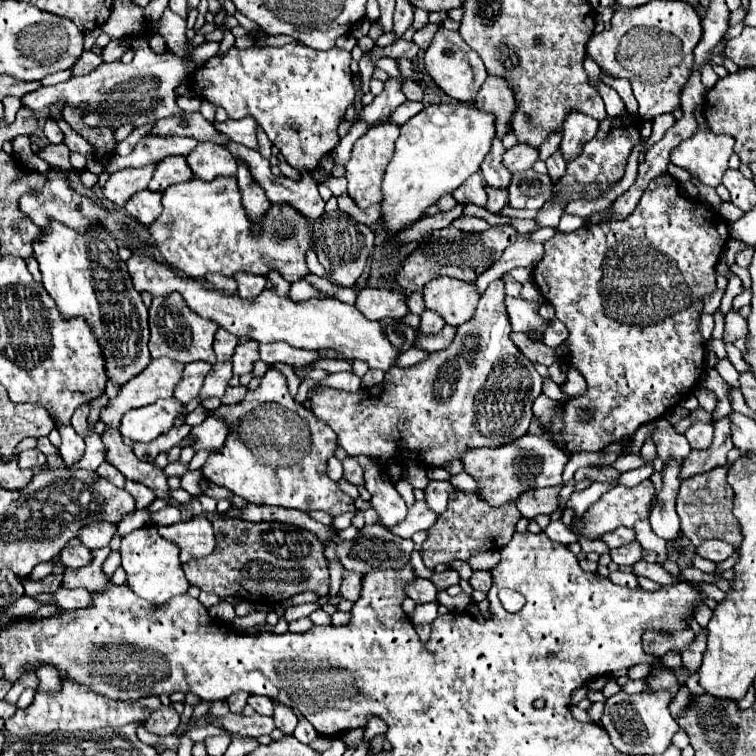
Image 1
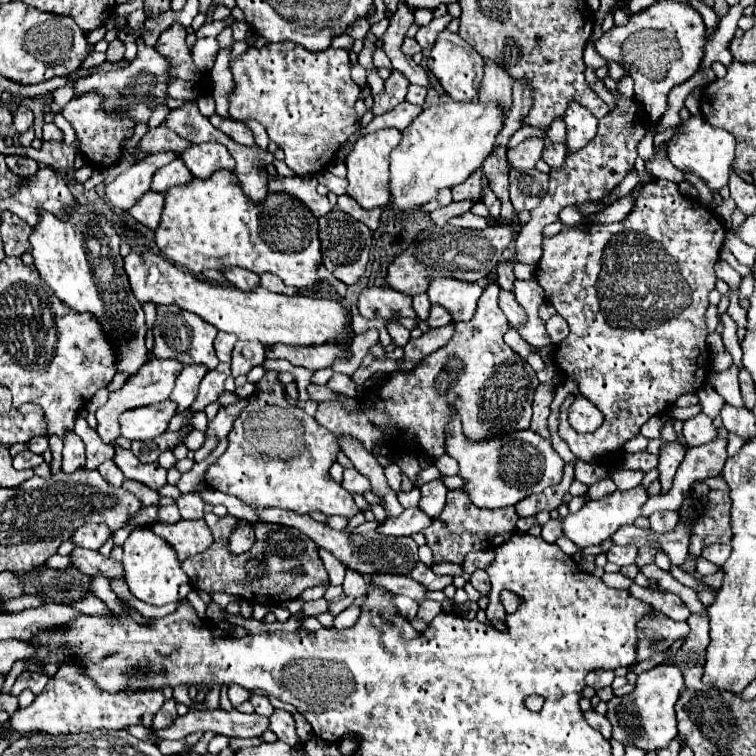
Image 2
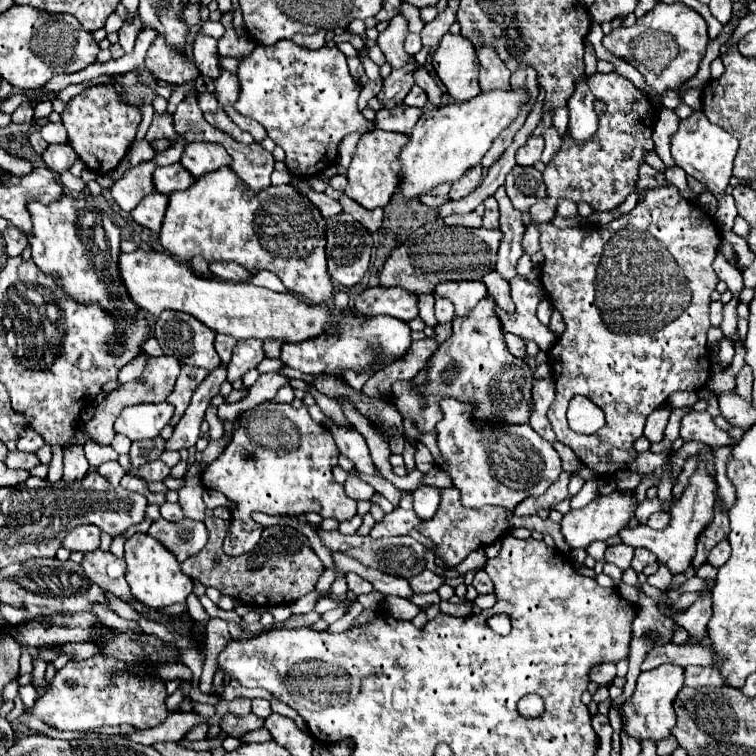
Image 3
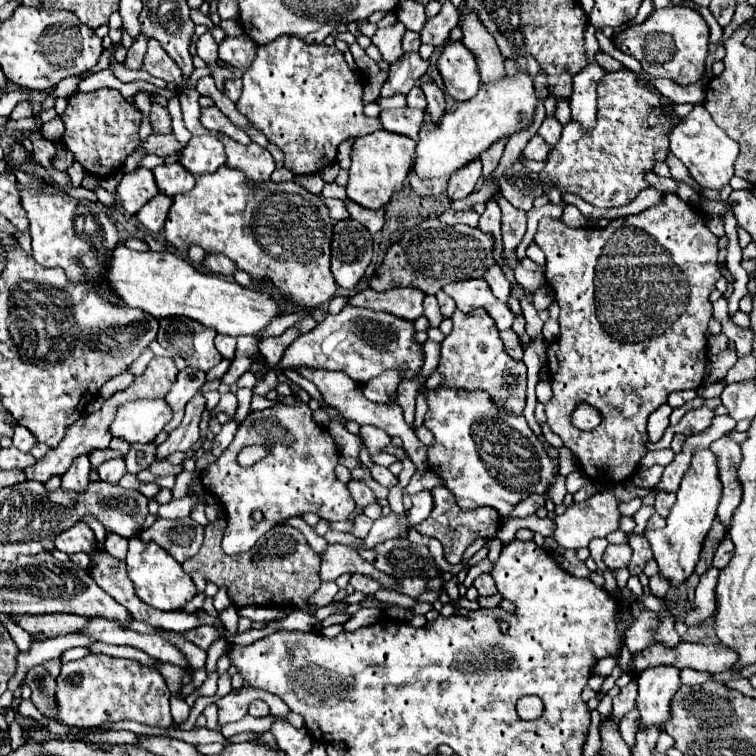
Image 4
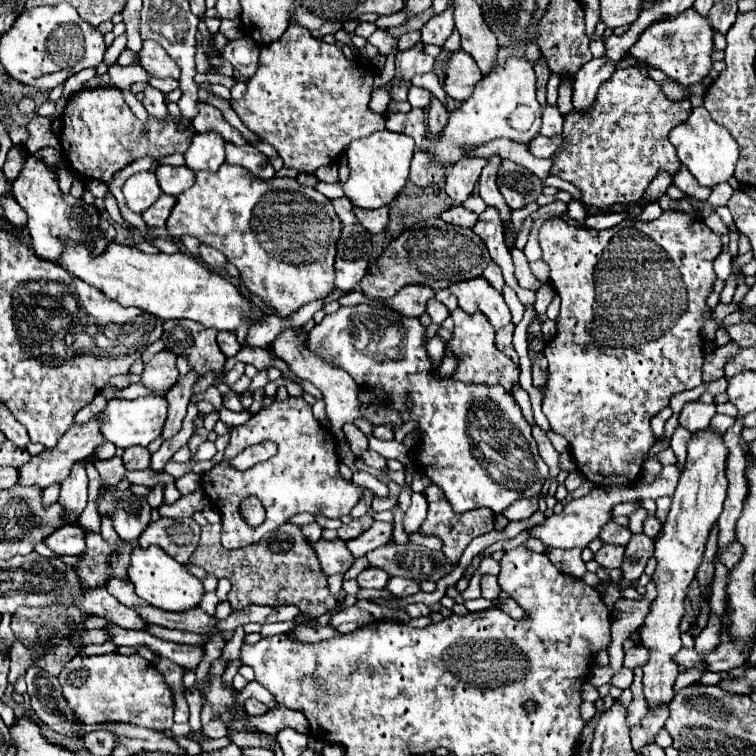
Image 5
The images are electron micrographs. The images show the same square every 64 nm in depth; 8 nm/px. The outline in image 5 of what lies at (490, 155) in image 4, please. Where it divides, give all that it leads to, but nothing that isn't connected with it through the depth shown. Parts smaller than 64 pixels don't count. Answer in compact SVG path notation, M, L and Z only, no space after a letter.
M490 156L488 158L488 164L480 174L480 196L488 206L494 206L500 212L502 222L506 224L510 220L510 208L502 200L502 194L498 192L498 186L496 186L496 174L498 174L500 162L502 162L500 156Z

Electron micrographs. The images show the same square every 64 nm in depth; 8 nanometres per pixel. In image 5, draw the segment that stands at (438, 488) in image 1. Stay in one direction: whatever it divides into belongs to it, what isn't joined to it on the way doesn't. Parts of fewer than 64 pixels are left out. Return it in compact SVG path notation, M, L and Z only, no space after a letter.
M412 494L412 506L406 510L404 514L404 530L410 532L418 532L420 524L426 518L426 496L422 494Z

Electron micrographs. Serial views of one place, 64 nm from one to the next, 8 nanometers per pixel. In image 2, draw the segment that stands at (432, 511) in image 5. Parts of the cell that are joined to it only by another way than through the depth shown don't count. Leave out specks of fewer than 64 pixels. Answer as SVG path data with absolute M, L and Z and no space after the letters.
M450 490L446 498L446 508L440 516L436 516L422 534L426 536L426 544L430 546L434 554L434 564L438 562L454 562L462 564L466 554L478 552L478 550L496 550L502 546L510 536L516 532L516 508L478 508L470 504L470 496L462 490Z

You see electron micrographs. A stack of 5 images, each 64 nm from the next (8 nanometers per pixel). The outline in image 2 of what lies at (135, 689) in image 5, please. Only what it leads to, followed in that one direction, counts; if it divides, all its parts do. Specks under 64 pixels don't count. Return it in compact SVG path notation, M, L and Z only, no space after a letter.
M62 664L56 676L48 682L48 690L42 690L28 708L16 710L16 714L10 716L8 724L12 730L20 734L34 734L34 732L78 734L78 732L92 732L96 728L116 730L132 724L142 724L150 728L152 716L160 710L162 704L164 704L162 690L106 694L90 678L82 674L80 666Z

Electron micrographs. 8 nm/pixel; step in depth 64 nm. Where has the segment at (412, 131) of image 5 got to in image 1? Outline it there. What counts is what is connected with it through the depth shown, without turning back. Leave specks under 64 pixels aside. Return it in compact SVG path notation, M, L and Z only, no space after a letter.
M406 100L404 104L400 104L400 106L394 110L394 114L390 116L390 122L392 122L392 124L402 126L408 118L412 118L414 114L418 114L422 108L424 108L424 104L422 104L422 102L412 102L412 100Z

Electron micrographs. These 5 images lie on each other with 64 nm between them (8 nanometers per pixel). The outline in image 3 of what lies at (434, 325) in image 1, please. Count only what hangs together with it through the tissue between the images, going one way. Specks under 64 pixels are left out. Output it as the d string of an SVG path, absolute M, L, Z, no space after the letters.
M436 298L436 320L438 324L446 324L446 322L452 322L454 318L454 306L450 306L450 300L444 300L444 298Z

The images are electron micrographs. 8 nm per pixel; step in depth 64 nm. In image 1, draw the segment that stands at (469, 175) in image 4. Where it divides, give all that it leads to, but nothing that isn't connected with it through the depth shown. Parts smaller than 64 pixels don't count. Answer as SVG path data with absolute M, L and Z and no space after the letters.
M474 174L470 180L466 180L466 184L462 184L456 192L454 198L460 204L476 204L476 206L484 206L486 204L486 190L484 190L484 180L480 174Z

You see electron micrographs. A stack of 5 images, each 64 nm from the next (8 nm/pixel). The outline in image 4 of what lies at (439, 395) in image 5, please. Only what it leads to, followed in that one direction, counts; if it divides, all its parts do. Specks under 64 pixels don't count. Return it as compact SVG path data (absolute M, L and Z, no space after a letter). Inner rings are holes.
M346 306L340 314L328 316L312 332L294 340L286 348L282 360L278 362L278 368L340 370L360 384L366 384L370 378L382 374L388 368L400 368L406 372L406 378L412 378L424 364L422 348L418 342L414 342L412 334L414 328L408 320L386 312ZM436 388L426 392L428 414L424 426L434 434L436 444L428 448L430 468L444 478L444 486L456 496L462 510L492 506L506 520L514 506L530 494L544 494L552 476L558 474L558 464L548 456L544 444L530 430L524 416L512 416L492 404L486 392L458 392L450 388Z

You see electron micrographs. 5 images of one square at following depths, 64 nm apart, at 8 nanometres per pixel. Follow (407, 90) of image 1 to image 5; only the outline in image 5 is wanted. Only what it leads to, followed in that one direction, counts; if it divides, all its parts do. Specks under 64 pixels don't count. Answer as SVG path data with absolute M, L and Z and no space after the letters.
M410 86L410 92L408 92L408 102L412 108L426 108L430 104L430 92L426 88L416 88L416 86Z

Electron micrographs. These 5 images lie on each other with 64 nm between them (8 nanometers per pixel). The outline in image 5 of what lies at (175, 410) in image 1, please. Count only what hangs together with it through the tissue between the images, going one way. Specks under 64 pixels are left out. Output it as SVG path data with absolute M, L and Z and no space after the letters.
M150 394L146 398L136 400L110 400L102 410L102 434L106 440L114 442L120 448L128 446L148 446L162 434L162 426L166 422L166 398Z

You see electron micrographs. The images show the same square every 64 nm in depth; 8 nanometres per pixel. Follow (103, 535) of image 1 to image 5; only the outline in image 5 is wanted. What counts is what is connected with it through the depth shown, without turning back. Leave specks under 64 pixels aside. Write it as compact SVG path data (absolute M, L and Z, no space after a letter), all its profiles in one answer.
M68 524L62 526L60 530L56 530L54 534L50 534L46 538L46 544L60 556L66 554L82 554L86 548L86 530L76 526L76 524Z

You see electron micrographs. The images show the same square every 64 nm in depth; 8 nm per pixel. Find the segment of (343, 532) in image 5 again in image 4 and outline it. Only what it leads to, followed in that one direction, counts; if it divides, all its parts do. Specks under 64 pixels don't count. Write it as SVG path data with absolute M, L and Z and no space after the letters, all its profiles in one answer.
M362 514L362 516L354 518L354 528L352 528L350 534L354 534L356 538L366 538L368 532L370 532L370 528L372 528L372 524L374 524L374 520L368 518L366 514Z

